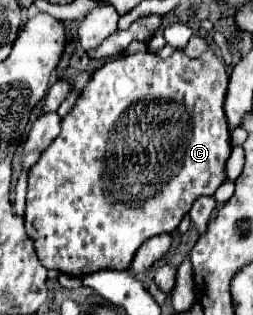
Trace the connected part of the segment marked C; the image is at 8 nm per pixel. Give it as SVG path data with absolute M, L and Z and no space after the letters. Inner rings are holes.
M208 49L202 59L190 59L180 51L176 51L176 55L170 55L166 59L154 57L148 51L136 53L136 55L122 55L122 57L114 59L112 63L104 63L98 71L94 71L90 81L82 89L80 97L76 99L74 107L62 119L60 135L50 143L50 147L44 151L42 159L28 173L28 195L26 195L24 219L26 219L26 229L28 229L30 239L34 239L34 243L36 243L38 259L42 261L42 265L46 269L56 269L56 271L68 273L72 277L84 277L84 275L100 271L100 269L124 271L130 267L134 253L146 239L150 239L152 235L160 235L160 233L172 233L180 225L182 217L190 211L192 203L198 197L202 197L202 195L212 197L216 193L216 189L226 181L226 161L232 151L230 131L228 131L224 107L222 107L226 89L228 89L228 73L212 49Z

